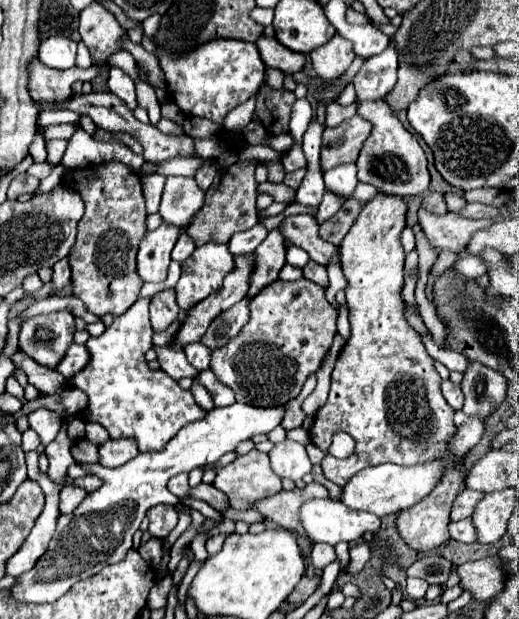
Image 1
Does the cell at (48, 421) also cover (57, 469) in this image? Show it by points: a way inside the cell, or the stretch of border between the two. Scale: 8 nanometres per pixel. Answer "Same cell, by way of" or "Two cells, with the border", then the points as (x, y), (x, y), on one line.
Two cells, with the border (43, 447), (46, 447), (56, 439), (65, 419)

